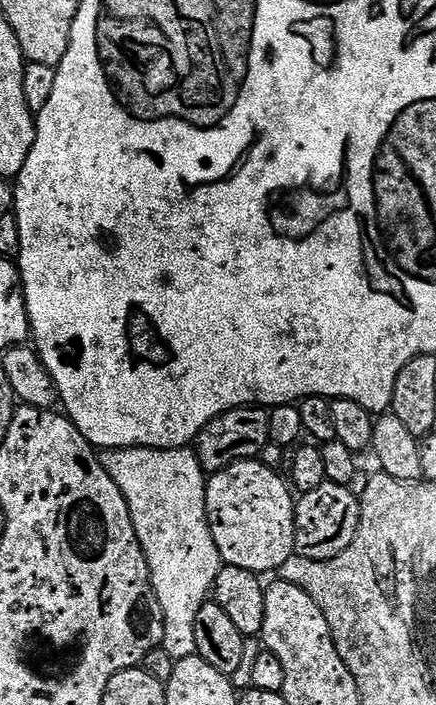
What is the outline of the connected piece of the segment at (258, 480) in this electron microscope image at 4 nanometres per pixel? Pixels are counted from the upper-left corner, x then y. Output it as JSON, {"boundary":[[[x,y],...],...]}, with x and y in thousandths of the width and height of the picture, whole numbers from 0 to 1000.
{"boundary":[[[594,651],[550,652],[493,671],[472,687],[472,723],[507,796],[528,806],[608,814],[631,813],[674,787],[679,722],[654,677],[596,657]]]}

